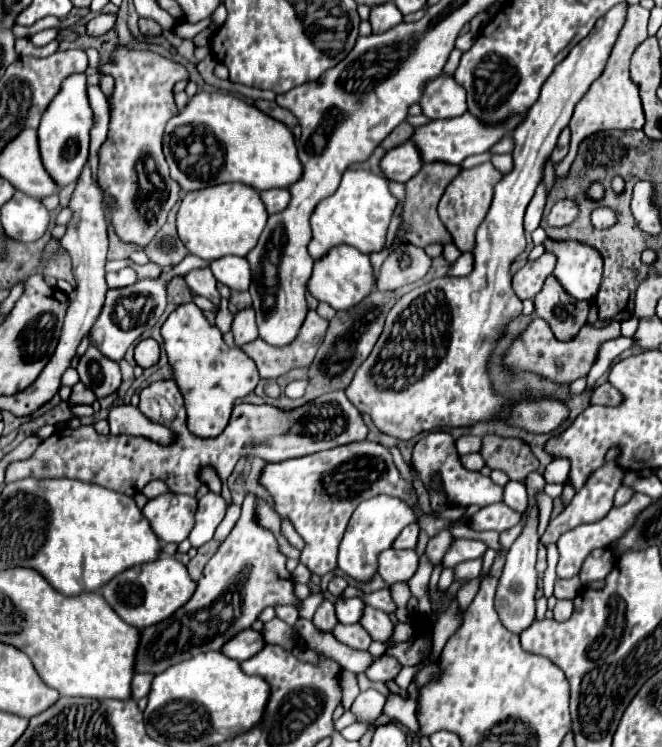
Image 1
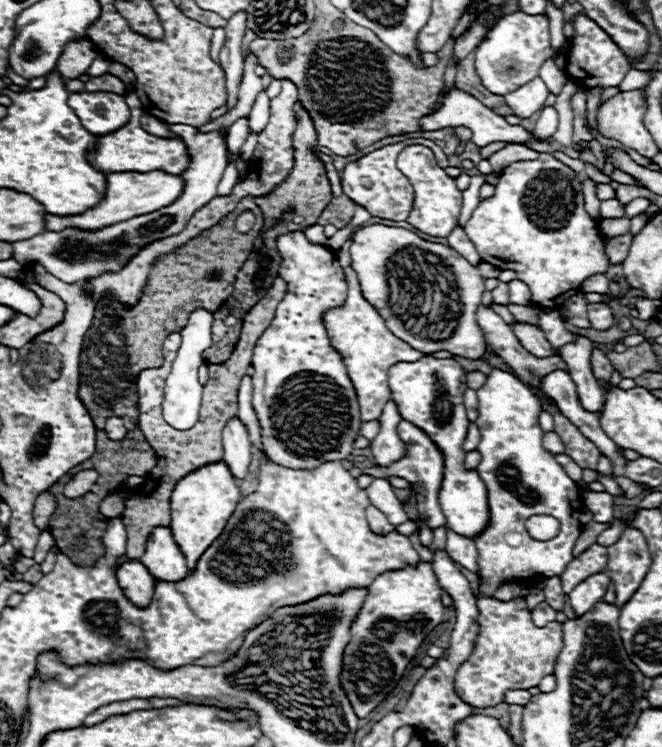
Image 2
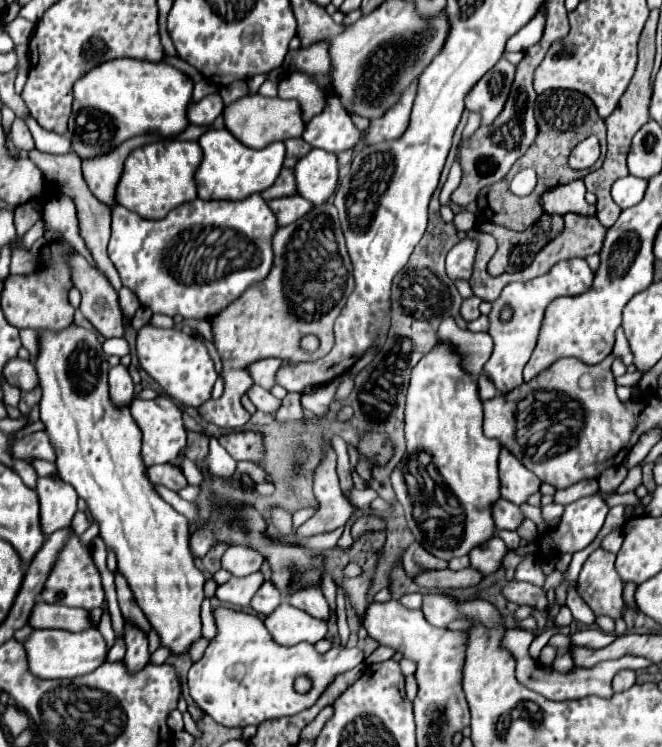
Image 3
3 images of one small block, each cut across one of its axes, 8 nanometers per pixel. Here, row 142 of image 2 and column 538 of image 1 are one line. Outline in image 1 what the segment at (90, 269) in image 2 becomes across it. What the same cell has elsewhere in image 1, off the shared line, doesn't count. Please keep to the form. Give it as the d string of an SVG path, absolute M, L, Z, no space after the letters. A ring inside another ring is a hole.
M540 184L536 188L536 194L532 198L532 202L528 204L526 216L524 216L524 230L530 234L540 226L542 220L542 212L544 212L544 204L546 204L546 186Z

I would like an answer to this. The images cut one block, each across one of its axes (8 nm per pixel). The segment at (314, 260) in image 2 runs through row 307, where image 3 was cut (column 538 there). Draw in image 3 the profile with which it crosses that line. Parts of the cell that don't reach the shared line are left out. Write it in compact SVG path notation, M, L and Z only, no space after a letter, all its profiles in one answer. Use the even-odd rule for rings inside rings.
M574 258L574 260L558 262L548 274L538 276L530 282L508 284L502 290L500 298L496 302L492 302L492 312L488 316L490 318L488 334L494 338L494 352L492 352L490 360L486 362L484 370L494 380L496 388L500 392L510 392L512 388L516 388L518 384L524 382L522 370L524 370L524 364L528 362L528 358L530 358L530 354L532 354L532 350L538 342L538 334L540 334L540 326L542 326L546 306L552 300L556 300L558 296L578 296L582 292L588 292L592 288L592 280L594 280L594 272L586 264L586 260ZM506 306L512 310L510 322L500 320L500 312Z

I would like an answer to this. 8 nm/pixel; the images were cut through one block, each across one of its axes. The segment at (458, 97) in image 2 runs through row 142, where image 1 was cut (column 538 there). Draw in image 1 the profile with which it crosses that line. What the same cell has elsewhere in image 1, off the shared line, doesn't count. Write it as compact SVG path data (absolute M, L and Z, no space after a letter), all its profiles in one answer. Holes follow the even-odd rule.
M532 472L528 474L526 478L526 486L528 486L528 498L530 498L530 504L528 504L528 524L524 528L524 532L520 534L520 538L512 544L512 548L508 550L508 556L506 556L506 566L504 566L504 572L500 576L500 582L498 582L498 590L496 590L496 612L500 616L500 622L514 634L522 634L526 628L532 626L532 622L536 620L536 600L534 600L534 594L536 594L536 588L538 588L538 572L536 572L536 550L538 550L538 534L536 534L536 528L538 528L538 506L536 506L536 500L534 500L534 494L538 490L544 490L544 484L546 480Z

